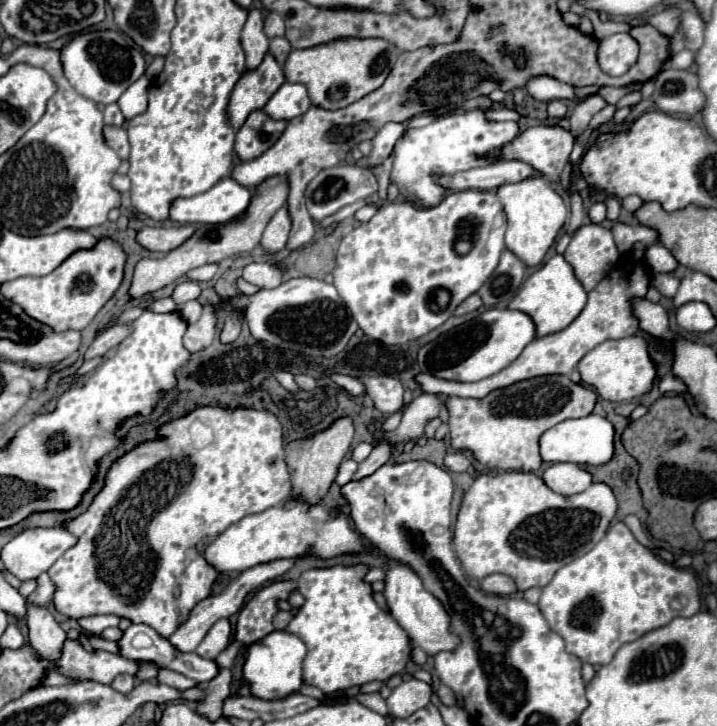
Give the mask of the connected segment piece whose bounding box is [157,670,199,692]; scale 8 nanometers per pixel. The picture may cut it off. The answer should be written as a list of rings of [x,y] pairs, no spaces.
[[[159,670],[159,676],[157,676],[157,682],[161,684],[167,684],[171,688],[177,688],[177,690],[189,690],[189,688],[197,688],[199,684],[191,678],[185,678],[183,674],[177,674],[173,670]]]

